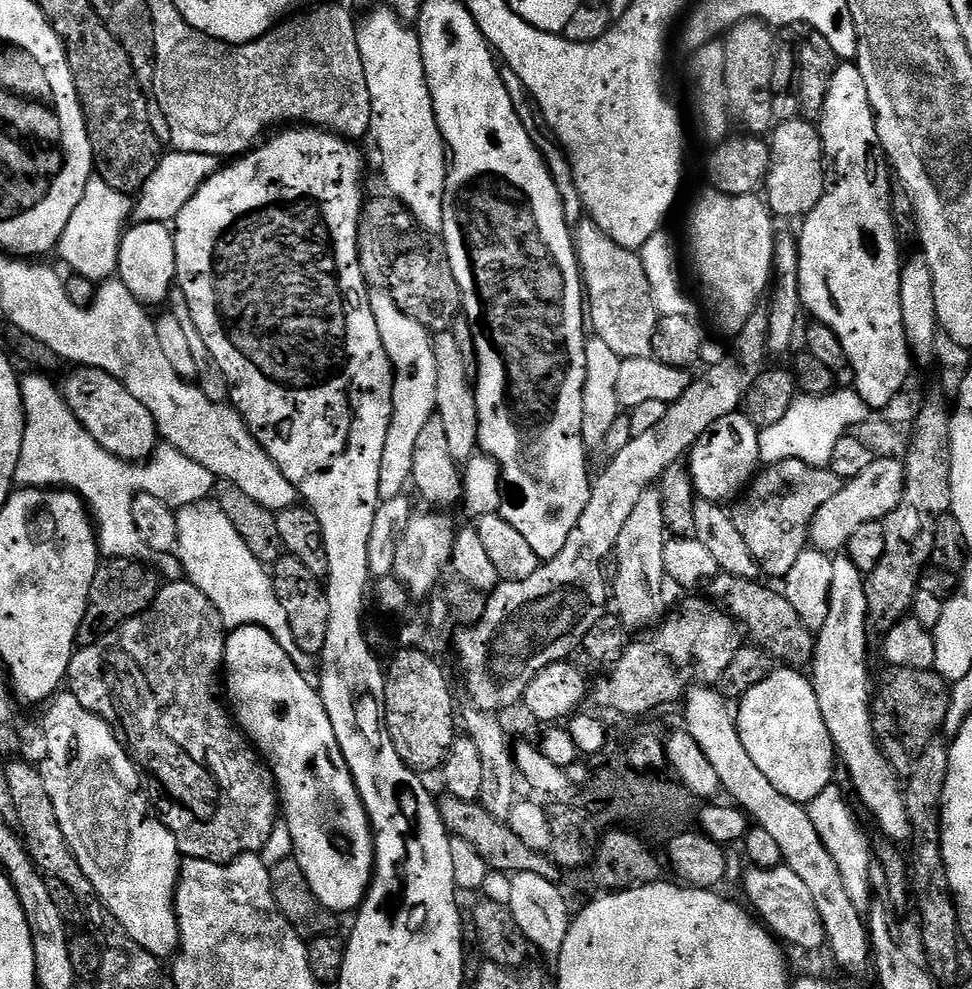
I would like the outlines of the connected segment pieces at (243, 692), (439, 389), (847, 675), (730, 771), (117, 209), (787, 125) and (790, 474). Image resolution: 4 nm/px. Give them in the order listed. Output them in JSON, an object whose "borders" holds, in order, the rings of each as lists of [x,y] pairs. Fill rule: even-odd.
{"borders":[[[[253,624],[232,628],[224,641],[222,672],[226,677],[226,696],[234,705],[234,716],[244,735],[272,769],[272,779],[282,801],[282,819],[290,826],[290,838],[294,838],[294,859],[302,866],[306,882],[310,882],[316,897],[333,914],[352,914],[359,909],[372,883],[372,869],[376,867],[376,840],[372,836],[368,811],[350,774],[350,766],[346,766],[338,738],[334,738],[334,726],[330,726],[330,714],[326,714],[317,685],[313,681],[311,684],[300,673],[299,666],[292,659],[265,628]]],[[[451,331],[438,332],[432,336],[432,362],[437,376],[434,389],[434,416],[442,422],[450,454],[458,462],[466,462],[478,452],[478,406],[473,381],[468,380],[469,361],[462,358]]],[[[840,554],[832,561],[834,579],[830,581],[830,614],[826,614],[826,626],[814,636],[814,653],[810,661],[810,679],[814,690],[818,694],[818,706],[822,706],[822,718],[826,718],[826,730],[830,730],[832,746],[836,749],[839,763],[848,770],[852,784],[860,795],[865,806],[872,811],[876,824],[889,836],[889,841],[911,841],[912,832],[910,815],[907,814],[905,789],[902,787],[901,777],[892,769],[890,762],[884,756],[883,750],[876,743],[876,731],[872,725],[872,700],[870,688],[868,692],[868,628],[870,617],[868,614],[868,599],[864,589],[865,573],[850,562],[847,554]]],[[[699,687],[687,689],[686,701],[688,700],[688,705],[684,708],[683,727],[694,738],[694,742],[698,742],[698,746],[702,746],[702,754],[706,754],[710,766],[714,766],[714,771],[718,773],[723,795],[735,807],[739,808],[755,827],[766,830],[766,834],[770,834],[770,838],[774,838],[778,850],[782,850],[783,867],[794,870],[794,874],[798,874],[798,878],[802,878],[803,884],[807,886],[811,896],[814,897],[814,906],[818,906],[818,914],[824,923],[826,944],[829,949],[832,947],[833,958],[848,972],[864,972],[867,968],[869,971],[871,945],[865,919],[862,917],[861,909],[856,908],[854,902],[850,902],[850,894],[846,894],[842,874],[838,874],[838,862],[834,862],[834,858],[830,858],[830,850],[826,850],[822,838],[818,838],[818,830],[814,830],[814,822],[810,822],[807,807],[786,798],[786,794],[782,794],[782,790],[775,788],[774,782],[770,782],[770,778],[766,778],[766,774],[762,774],[762,770],[758,770],[758,766],[754,766],[750,754],[746,754],[746,746],[742,746],[733,705],[725,700],[722,693],[715,687]]],[[[93,175],[86,182],[82,202],[78,202],[74,214],[70,214],[70,222],[66,222],[66,230],[62,230],[58,245],[58,253],[72,267],[71,271],[75,275],[97,282],[113,279],[117,275],[120,237],[126,231],[133,207],[133,201],[125,193],[106,186],[101,176]]],[[[803,118],[777,123],[770,133],[770,147],[772,161],[764,180],[763,199],[773,217],[803,218],[810,210],[814,210],[814,206],[818,206],[826,183],[824,140],[820,137],[819,127]]],[[[777,460],[765,468],[768,469],[760,472],[735,501],[736,508],[731,509],[731,514],[734,526],[738,526],[761,573],[765,577],[782,578],[790,574],[794,562],[798,562],[798,554],[809,547],[808,531],[814,522],[814,514],[818,514],[822,505],[842,490],[845,481],[840,480],[831,467],[819,468],[806,460]]]]}

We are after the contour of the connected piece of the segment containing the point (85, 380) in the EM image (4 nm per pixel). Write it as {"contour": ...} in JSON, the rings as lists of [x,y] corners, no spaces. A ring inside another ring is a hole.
{"contour":[[[76,366],[71,371],[64,380],[62,395],[64,403],[70,406],[72,419],[82,422],[90,438],[94,438],[102,450],[123,460],[147,461],[148,455],[151,452],[153,455],[158,448],[156,423],[150,410],[146,410],[146,406],[142,406],[142,402],[138,402],[138,398],[134,398],[134,394],[130,394],[122,382],[118,382],[118,378],[102,370]]]}

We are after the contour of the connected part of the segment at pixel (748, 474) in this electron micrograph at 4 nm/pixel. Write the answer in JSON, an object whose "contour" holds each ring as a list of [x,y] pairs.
{"contour":[[[731,412],[724,418],[720,418],[710,426],[709,430],[704,431],[695,446],[688,455],[689,472],[692,476],[692,484],[696,488],[697,495],[708,501],[725,503],[731,501],[745,487],[755,475],[754,468],[760,464],[760,435],[757,425],[749,419],[747,413]]]}

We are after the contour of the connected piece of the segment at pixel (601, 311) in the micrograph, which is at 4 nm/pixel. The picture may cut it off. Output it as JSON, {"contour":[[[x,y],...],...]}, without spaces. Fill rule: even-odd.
{"contour":[[[590,218],[574,228],[576,266],[586,297],[586,316],[595,339],[606,342],[621,360],[651,357],[652,335],[658,319],[639,255],[618,246]]]}

